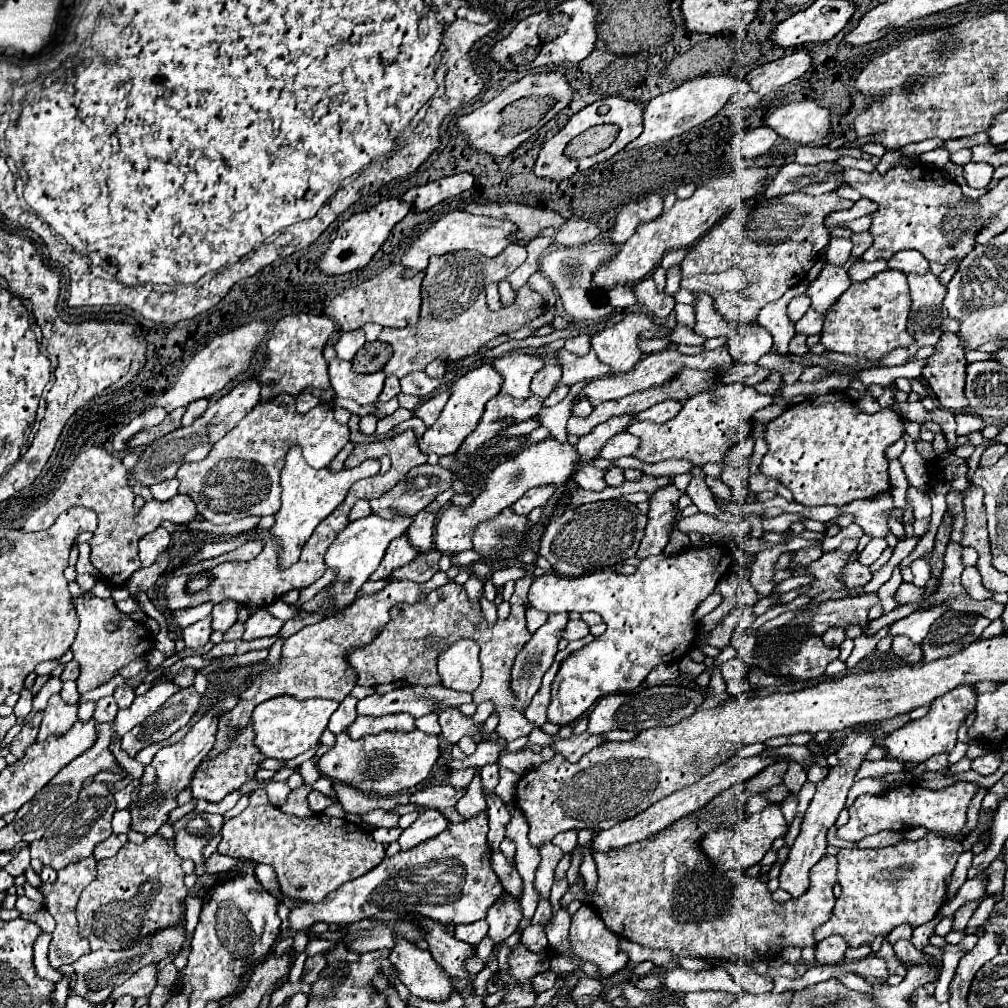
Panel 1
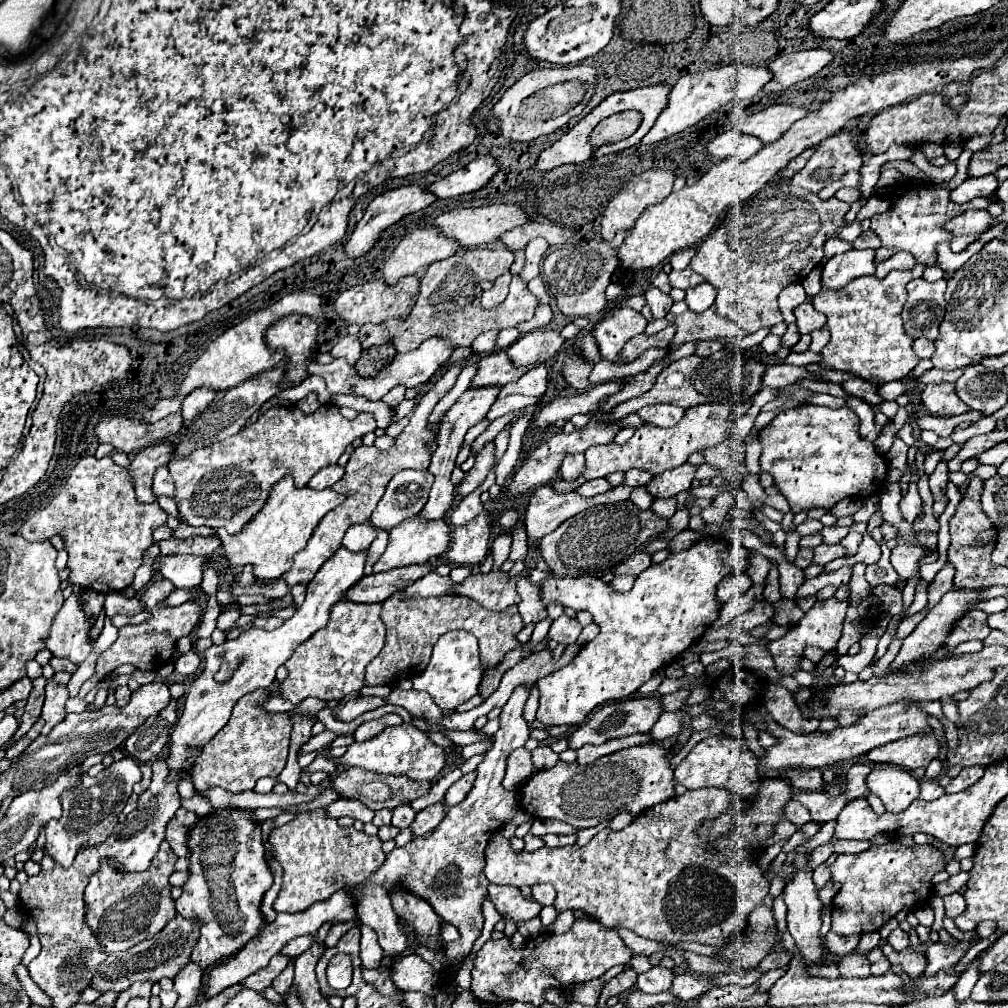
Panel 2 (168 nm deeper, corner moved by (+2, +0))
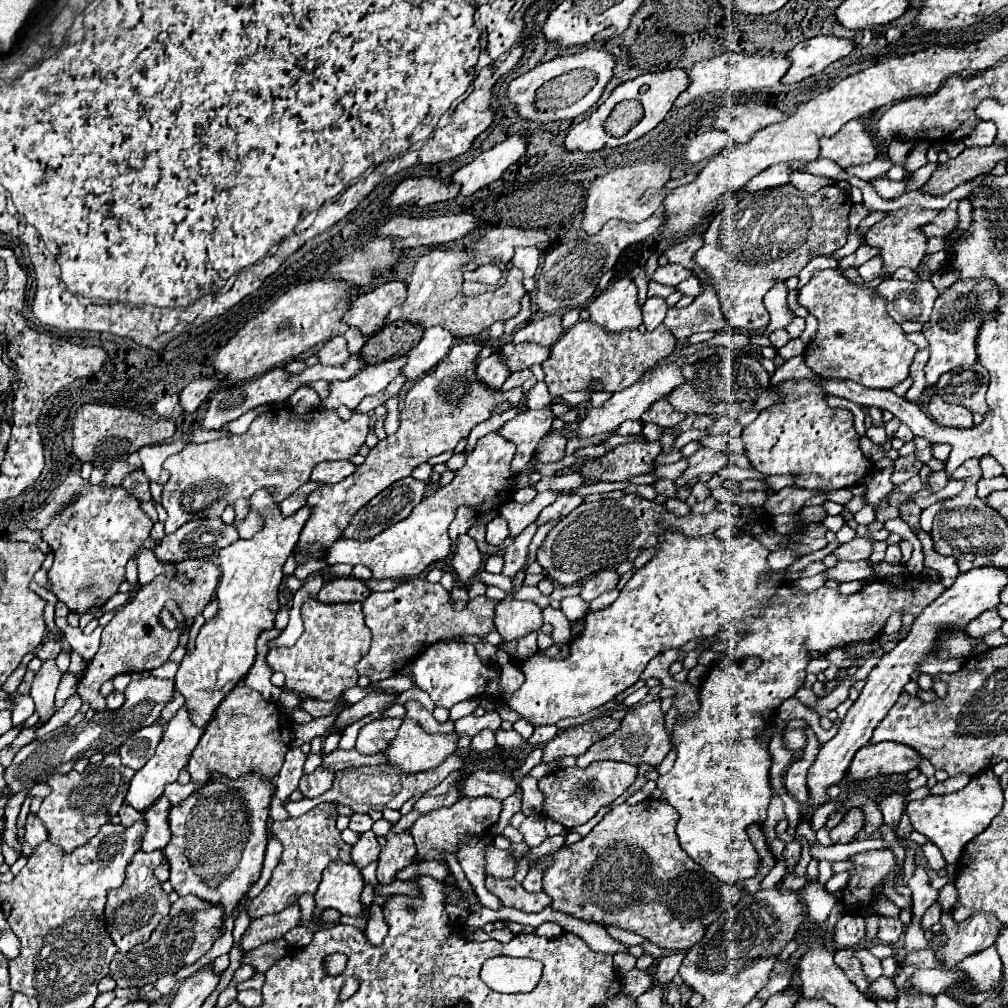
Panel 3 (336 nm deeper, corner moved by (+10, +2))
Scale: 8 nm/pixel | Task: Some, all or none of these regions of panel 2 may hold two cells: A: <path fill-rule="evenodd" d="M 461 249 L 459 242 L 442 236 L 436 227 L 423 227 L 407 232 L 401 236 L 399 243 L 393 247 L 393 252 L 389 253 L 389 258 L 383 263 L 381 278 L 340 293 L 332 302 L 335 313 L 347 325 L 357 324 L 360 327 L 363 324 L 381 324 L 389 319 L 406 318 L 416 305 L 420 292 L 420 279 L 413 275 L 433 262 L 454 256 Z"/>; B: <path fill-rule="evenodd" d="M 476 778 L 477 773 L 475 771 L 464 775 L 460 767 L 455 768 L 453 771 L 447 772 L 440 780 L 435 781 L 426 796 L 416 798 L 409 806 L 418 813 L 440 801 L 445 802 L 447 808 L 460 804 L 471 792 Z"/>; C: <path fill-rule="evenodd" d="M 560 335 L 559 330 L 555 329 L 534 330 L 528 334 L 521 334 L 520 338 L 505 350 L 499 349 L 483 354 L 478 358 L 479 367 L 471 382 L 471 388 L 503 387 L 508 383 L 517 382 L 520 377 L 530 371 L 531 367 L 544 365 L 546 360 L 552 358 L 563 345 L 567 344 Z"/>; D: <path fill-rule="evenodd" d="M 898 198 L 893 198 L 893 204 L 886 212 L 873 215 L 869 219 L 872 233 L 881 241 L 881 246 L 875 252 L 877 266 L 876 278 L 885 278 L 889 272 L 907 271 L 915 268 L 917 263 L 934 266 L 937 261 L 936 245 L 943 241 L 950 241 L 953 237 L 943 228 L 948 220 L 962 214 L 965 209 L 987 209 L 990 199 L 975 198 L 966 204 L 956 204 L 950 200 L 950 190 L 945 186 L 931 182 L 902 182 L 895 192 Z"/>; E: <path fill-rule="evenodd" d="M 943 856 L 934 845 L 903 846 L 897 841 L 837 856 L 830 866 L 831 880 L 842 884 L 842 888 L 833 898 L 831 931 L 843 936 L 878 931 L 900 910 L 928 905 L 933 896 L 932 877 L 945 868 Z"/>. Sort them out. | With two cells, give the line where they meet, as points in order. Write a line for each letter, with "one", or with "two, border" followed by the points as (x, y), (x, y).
A: two, border (412, 275), (404, 276), (394, 284), (386, 283), (381, 276)
B: two, border (463, 775), (446, 790), (443, 800)
C: two, border (505, 350), (508, 358), (514, 364), (530, 367)
D: two, border (878, 262), (903, 250), (907, 251), (917, 262)
E: one

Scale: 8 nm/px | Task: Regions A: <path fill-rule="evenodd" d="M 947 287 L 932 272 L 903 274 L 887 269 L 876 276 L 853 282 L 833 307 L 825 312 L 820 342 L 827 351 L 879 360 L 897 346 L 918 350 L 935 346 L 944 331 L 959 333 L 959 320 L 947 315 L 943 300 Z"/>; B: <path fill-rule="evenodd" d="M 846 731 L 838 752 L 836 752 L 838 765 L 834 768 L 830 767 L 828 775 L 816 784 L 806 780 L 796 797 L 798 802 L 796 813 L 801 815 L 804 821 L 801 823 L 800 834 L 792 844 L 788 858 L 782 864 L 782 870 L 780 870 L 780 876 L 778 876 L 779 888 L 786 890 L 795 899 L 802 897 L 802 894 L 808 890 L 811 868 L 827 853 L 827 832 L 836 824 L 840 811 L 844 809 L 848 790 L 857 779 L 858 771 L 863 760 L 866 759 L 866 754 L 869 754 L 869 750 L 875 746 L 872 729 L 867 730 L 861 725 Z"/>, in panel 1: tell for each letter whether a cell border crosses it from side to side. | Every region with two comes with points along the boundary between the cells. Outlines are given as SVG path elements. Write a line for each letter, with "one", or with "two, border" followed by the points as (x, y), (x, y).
A: two, border (907, 275), (910, 305), (906, 330), (912, 338), (909, 345)
B: two, border (815, 784), (815, 792), (803, 817)

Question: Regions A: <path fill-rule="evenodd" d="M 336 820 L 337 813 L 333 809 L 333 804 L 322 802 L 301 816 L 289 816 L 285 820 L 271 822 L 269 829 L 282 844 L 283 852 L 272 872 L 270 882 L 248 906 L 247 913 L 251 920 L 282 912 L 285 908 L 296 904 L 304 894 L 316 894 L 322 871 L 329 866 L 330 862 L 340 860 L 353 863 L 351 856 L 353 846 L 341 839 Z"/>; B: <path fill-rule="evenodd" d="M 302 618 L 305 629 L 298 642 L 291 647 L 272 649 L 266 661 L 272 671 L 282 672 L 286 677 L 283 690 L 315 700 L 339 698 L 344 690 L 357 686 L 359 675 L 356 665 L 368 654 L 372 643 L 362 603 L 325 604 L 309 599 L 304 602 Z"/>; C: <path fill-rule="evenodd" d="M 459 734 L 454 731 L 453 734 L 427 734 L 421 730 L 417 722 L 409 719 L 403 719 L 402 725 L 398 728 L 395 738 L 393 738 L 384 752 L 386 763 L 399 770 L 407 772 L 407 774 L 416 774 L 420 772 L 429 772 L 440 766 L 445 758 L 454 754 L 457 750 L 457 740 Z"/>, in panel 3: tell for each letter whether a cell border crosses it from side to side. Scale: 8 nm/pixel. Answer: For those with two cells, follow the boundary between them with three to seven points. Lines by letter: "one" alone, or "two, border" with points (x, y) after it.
A: one
B: one
C: one

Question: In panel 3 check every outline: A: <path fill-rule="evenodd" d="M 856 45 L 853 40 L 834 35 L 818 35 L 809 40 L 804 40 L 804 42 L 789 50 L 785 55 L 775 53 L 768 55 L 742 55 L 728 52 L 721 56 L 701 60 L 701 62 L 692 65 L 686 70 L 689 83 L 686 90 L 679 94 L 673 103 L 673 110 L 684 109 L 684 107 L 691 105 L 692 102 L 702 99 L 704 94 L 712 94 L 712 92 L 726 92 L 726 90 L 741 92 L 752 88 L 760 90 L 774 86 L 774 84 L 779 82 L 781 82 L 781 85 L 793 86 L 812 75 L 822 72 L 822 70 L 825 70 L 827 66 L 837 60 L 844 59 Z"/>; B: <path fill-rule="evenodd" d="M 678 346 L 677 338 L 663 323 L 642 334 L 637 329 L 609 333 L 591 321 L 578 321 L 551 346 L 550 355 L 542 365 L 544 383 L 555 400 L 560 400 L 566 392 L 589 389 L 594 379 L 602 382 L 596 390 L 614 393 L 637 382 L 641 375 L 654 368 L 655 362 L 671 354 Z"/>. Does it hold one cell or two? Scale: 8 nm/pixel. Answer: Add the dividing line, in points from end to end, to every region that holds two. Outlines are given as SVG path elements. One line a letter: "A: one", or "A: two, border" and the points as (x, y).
A: two, border (785, 55), (788, 66), (780, 81)
B: one

